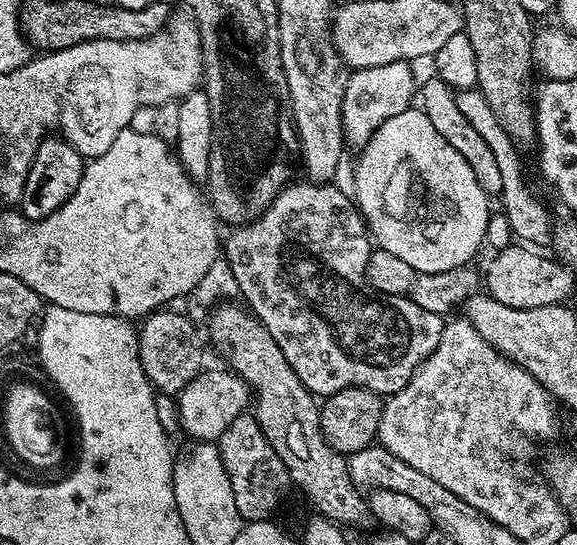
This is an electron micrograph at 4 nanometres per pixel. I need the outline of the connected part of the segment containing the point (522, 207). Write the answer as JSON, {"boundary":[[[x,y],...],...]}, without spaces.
{"boundary":[[[477,88],[457,91],[456,104],[458,111],[466,116],[471,127],[490,144],[490,151],[494,152],[494,160],[498,163],[498,169],[502,176],[502,192],[498,196],[499,201],[504,201],[504,214],[508,217],[508,226],[512,229],[513,239],[527,244],[532,248],[551,247],[551,234],[553,219],[548,219],[548,212],[543,204],[536,202],[524,180],[524,170],[520,167],[521,151],[517,150],[510,136],[503,131],[498,122],[498,116],[492,110],[492,104],[488,101],[486,94]]]}

